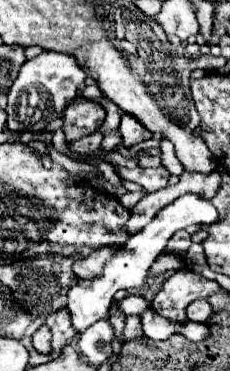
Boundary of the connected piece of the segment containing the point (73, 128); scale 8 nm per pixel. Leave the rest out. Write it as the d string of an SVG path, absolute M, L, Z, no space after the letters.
M77 97L63 111L63 133L67 141L77 141L85 135L91 135L99 129L105 119L105 109L85 97Z

